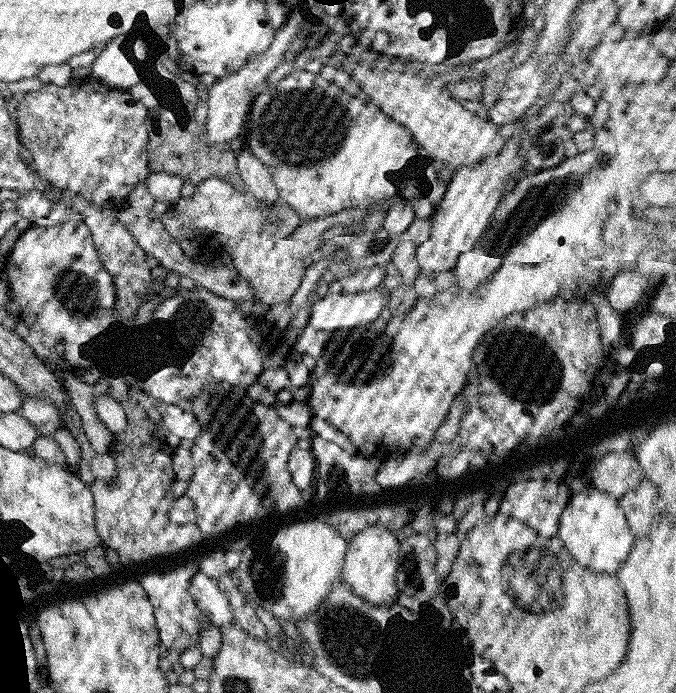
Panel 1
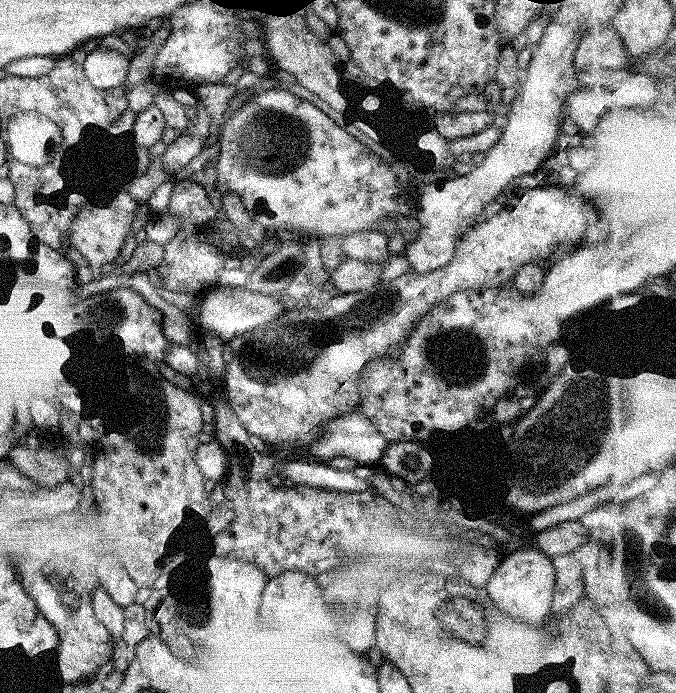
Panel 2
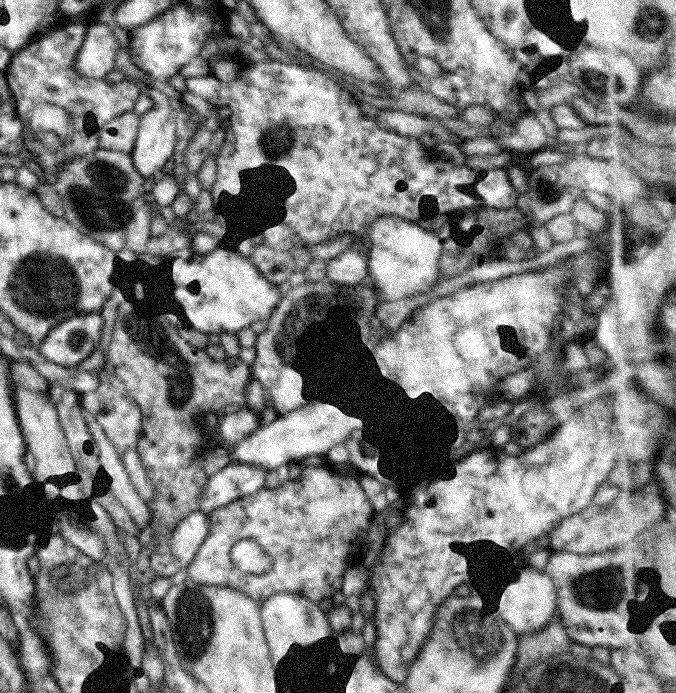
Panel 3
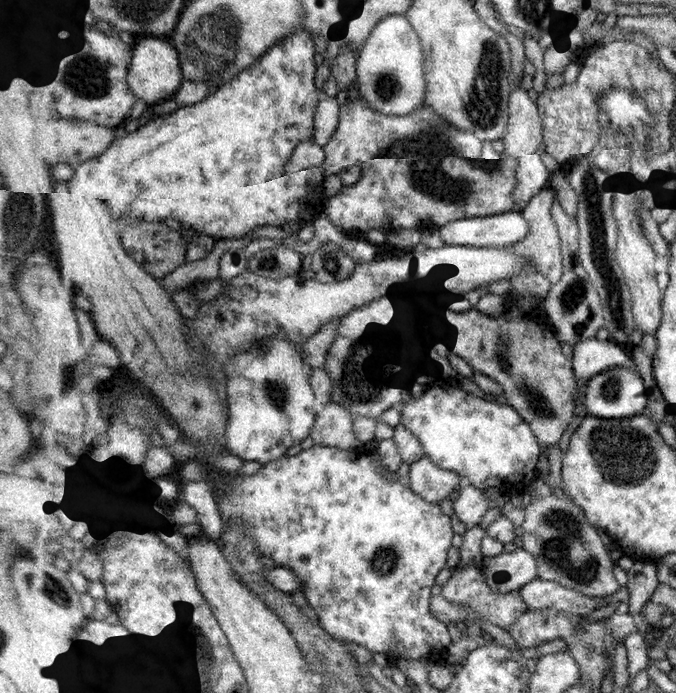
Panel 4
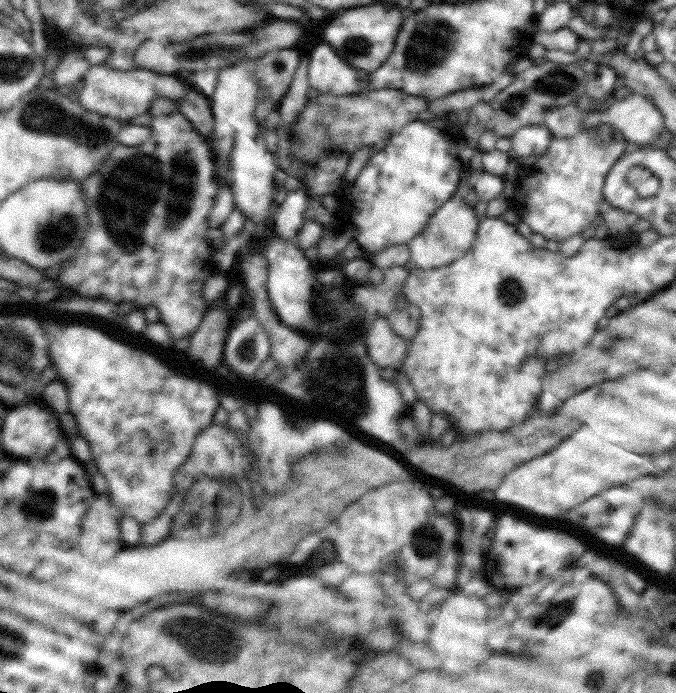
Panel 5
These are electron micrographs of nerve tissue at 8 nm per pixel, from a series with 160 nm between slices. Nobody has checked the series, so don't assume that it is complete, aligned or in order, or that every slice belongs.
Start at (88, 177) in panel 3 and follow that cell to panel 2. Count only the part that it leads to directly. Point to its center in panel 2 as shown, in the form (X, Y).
(98, 232)

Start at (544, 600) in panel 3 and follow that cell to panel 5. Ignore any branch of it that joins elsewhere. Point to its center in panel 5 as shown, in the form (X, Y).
(26, 431)

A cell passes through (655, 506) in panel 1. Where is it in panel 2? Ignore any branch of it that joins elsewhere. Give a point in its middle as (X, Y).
(570, 588)

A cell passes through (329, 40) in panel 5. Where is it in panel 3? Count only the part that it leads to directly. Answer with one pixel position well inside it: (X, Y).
(72, 343)

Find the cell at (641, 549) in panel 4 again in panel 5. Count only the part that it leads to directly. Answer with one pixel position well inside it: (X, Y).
(448, 47)

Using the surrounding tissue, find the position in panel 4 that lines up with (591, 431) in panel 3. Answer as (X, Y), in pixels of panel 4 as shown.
(103, 243)

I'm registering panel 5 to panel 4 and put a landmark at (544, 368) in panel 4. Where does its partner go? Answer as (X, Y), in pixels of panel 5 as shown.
(341, 117)

